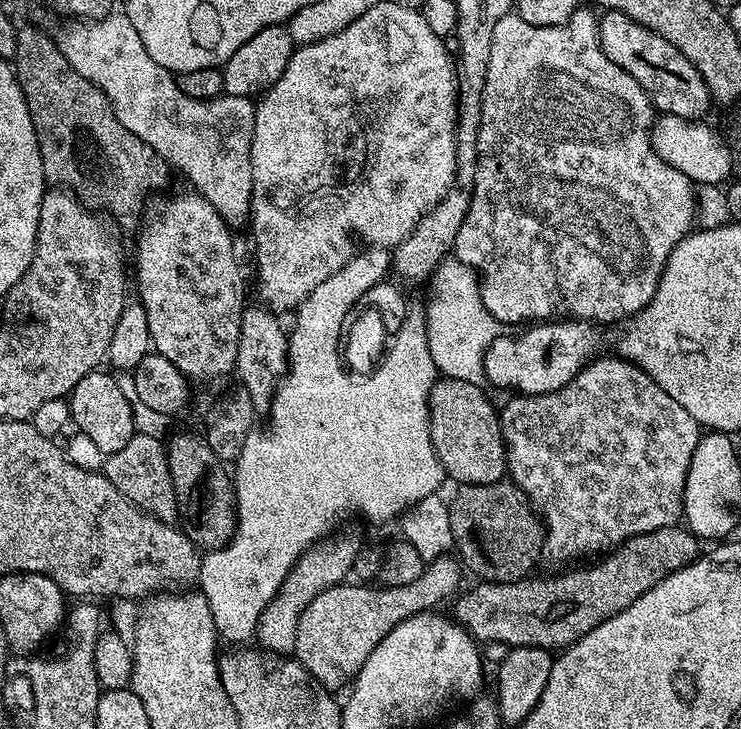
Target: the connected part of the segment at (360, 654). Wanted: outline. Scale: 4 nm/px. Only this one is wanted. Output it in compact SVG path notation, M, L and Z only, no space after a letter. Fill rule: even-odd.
M448 554L440 556L429 563L424 572L409 584L367 588L364 584L345 582L322 590L322 594L318 594L314 602L306 606L298 622L296 635L296 646L308 646L312 650L312 656L308 658L310 665L316 662L316 668L318 664L324 666L321 686L337 690L336 688L342 687L343 684L344 687L351 685L362 670L366 658L370 658L374 646L378 646L378 642L382 642L382 638L386 638L386 634L390 634L394 626L420 612L439 609L443 600L451 601L461 591L460 572L462 573L461 561L451 558Z

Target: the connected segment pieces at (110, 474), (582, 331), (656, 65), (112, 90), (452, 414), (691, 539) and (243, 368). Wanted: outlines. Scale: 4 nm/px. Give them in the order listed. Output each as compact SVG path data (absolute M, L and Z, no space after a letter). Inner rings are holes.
M134 435L130 438L130 442L126 442L126 446L122 446L122 450L111 453L105 460L108 460L102 465L105 478L107 478L131 504L136 504L143 512L148 512L151 516L159 520L172 522L177 519L178 509L176 506L176 495L172 489L170 470L168 469L168 454L165 445L161 443L159 439Z
M556 318L551 322L536 322L525 328L528 329L518 333L516 337L507 334L497 336L496 341L486 350L484 379L489 385L492 383L496 388L513 388L513 393L525 396L541 396L569 384L580 373L581 368L601 351L600 336L596 333L597 325L587 320Z
M605 11L598 23L600 45L606 58L610 58L614 66L622 66L622 70L626 70L626 74L630 74L634 82L641 84L661 113L683 120L699 121L703 117L700 115L710 105L710 93L702 74L698 74L696 67L692 65L690 58L686 58L686 54L682 54L682 50L670 46L670 42L662 38L662 34L654 34L654 30L634 22L634 18L624 12Z
M116 10L103 20L72 22L69 28L51 29L50 35L56 41L58 50L70 62L70 66L82 78L94 82L106 94L118 122L130 130L142 142L146 142L173 169L176 168L189 180L191 187L200 193L214 210L230 226L247 225L252 211L252 159L250 146L254 134L254 118L256 104L246 96L216 96L212 100L199 100L182 94L176 85L176 76L158 66L150 54L146 54L146 46L142 46L142 38L138 38L138 30L134 30L134 22Z
M445 376L437 379L430 390L428 399L428 425L434 450L438 454L438 462L442 462L445 477L449 481L457 480L457 485L489 484L505 479L508 470L508 446L502 438L500 413L497 405L492 405L490 397L479 384L462 382L458 378Z
M687 527L659 528L656 532L631 536L620 547L601 555L592 562L597 564L589 568L572 566L560 570L557 576L533 575L513 584L477 583L477 588L465 591L455 601L454 616L477 642L497 640L514 648L563 650L590 634L594 626L629 608L638 597L662 582L662 578L685 568L701 552L701 541Z
M267 306L245 307L238 334L238 358L234 376L238 384L247 389L256 410L267 410L272 406L272 395L288 370L288 332L280 325L275 311Z

